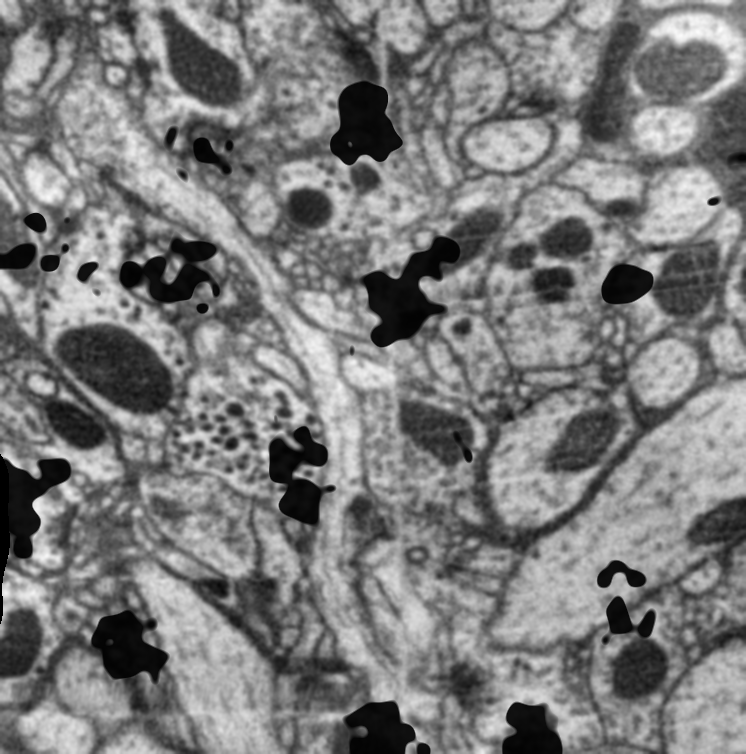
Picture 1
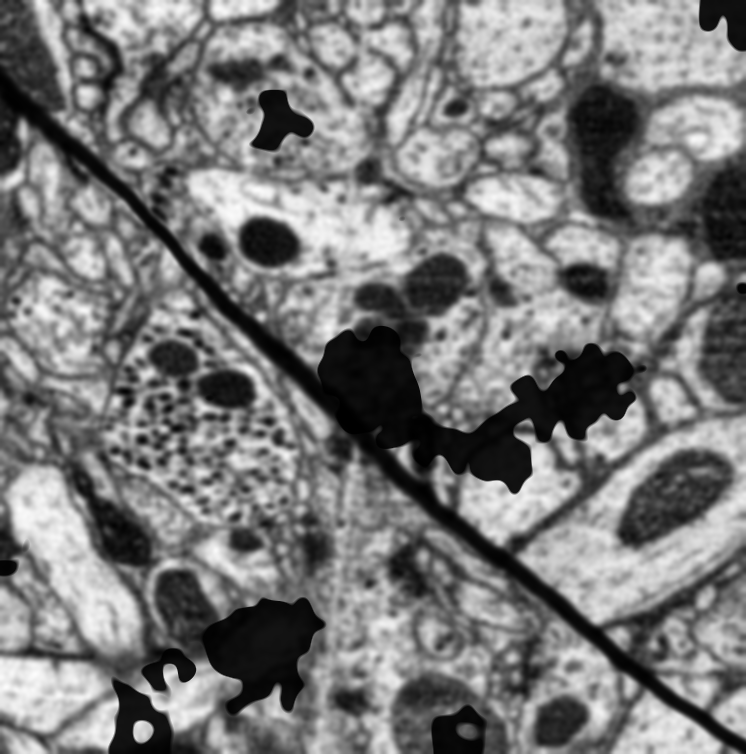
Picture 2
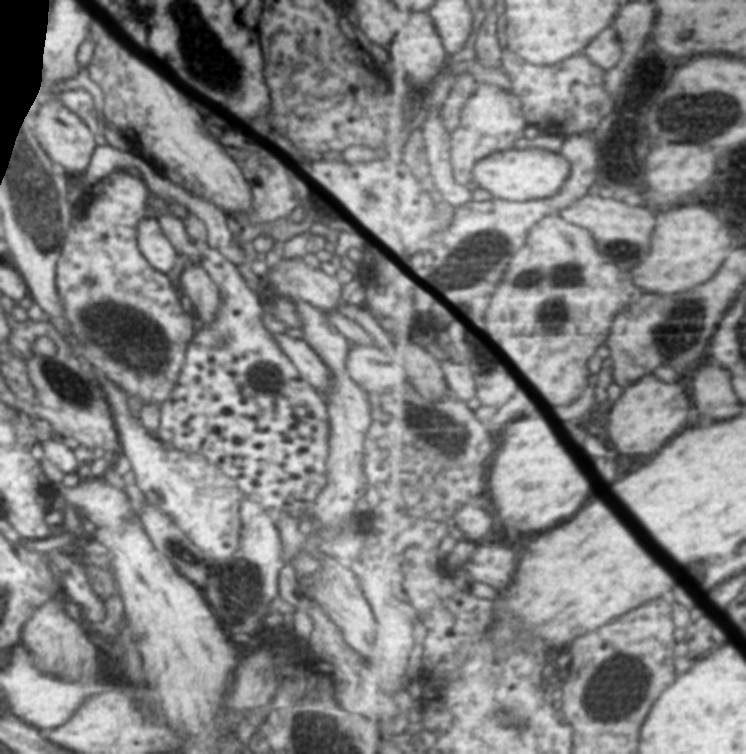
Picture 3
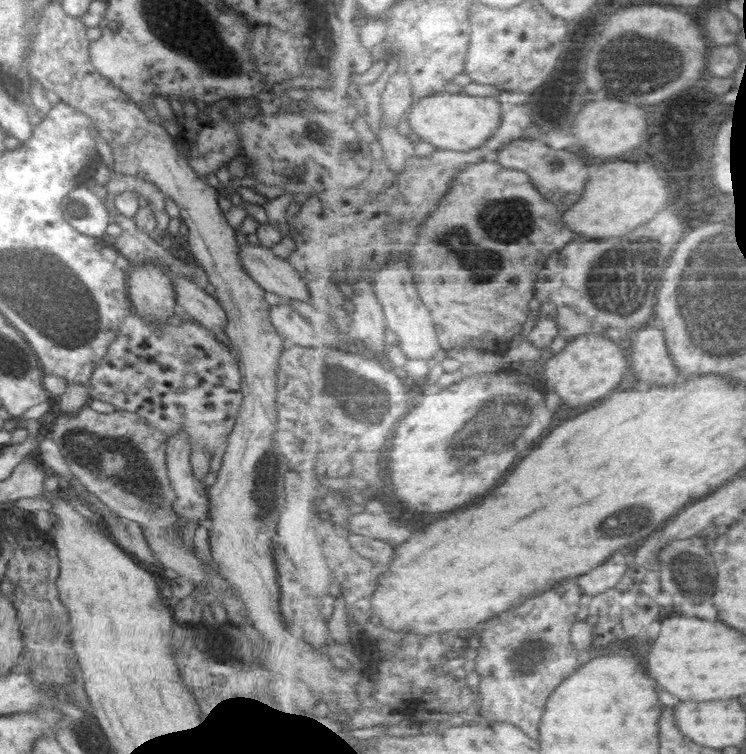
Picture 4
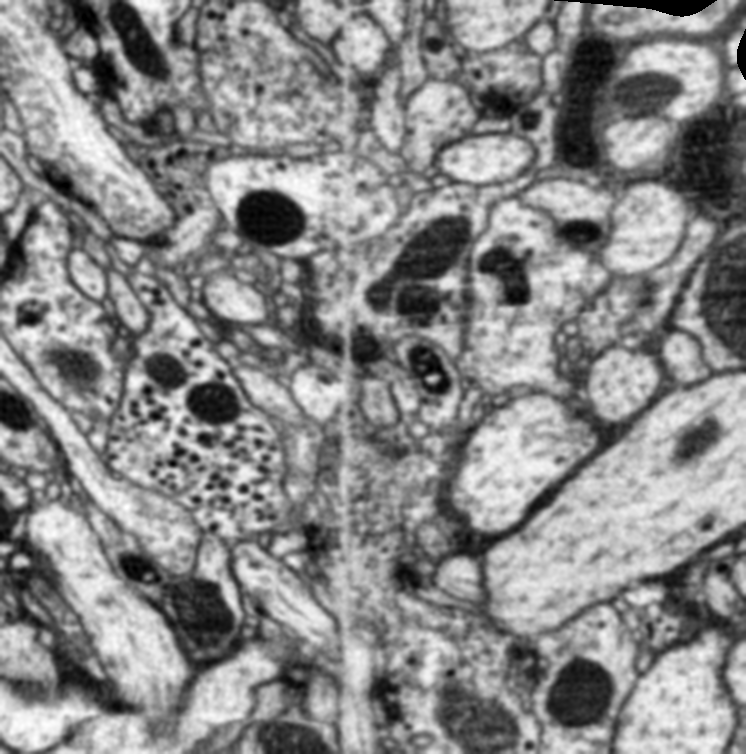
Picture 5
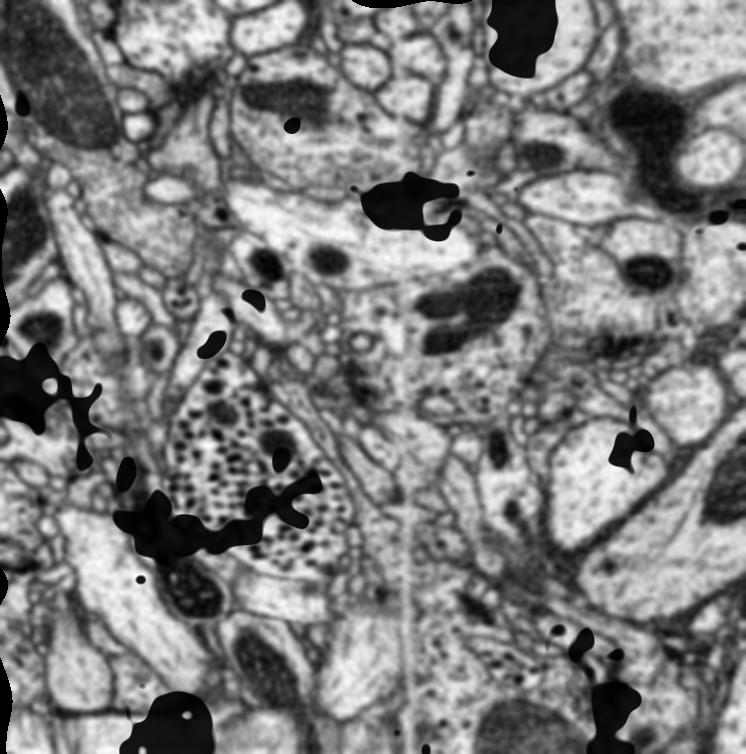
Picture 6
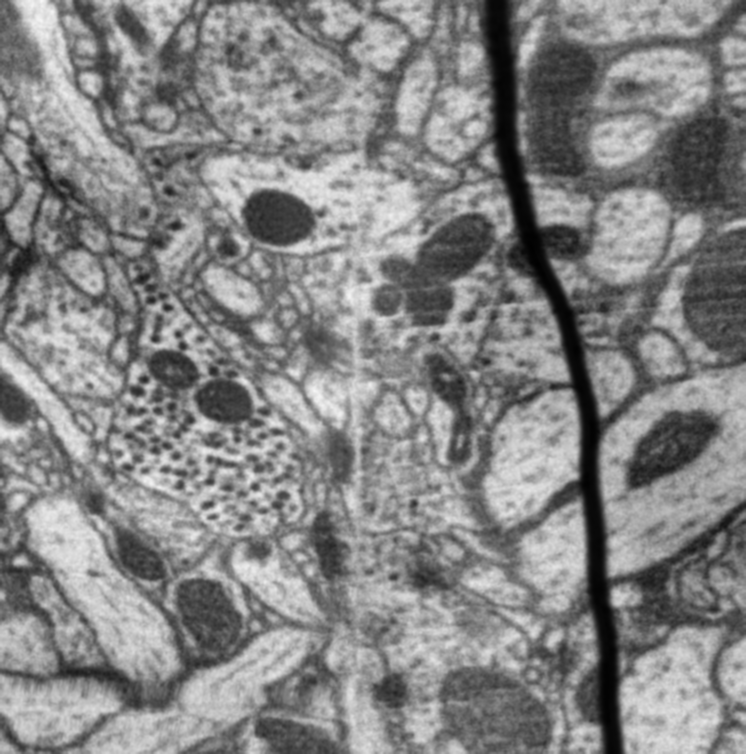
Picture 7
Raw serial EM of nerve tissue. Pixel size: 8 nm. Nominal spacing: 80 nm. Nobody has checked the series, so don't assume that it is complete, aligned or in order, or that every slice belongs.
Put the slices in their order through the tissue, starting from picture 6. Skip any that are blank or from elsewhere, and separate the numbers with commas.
6, 2, 7, 5, 3, 1, 4

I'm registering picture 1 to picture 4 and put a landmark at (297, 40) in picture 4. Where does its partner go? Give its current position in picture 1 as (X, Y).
(336, 85)

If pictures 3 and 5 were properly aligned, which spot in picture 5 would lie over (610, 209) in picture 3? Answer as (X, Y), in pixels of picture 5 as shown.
(565, 189)

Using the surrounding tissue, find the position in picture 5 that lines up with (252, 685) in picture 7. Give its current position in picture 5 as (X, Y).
(246, 686)

